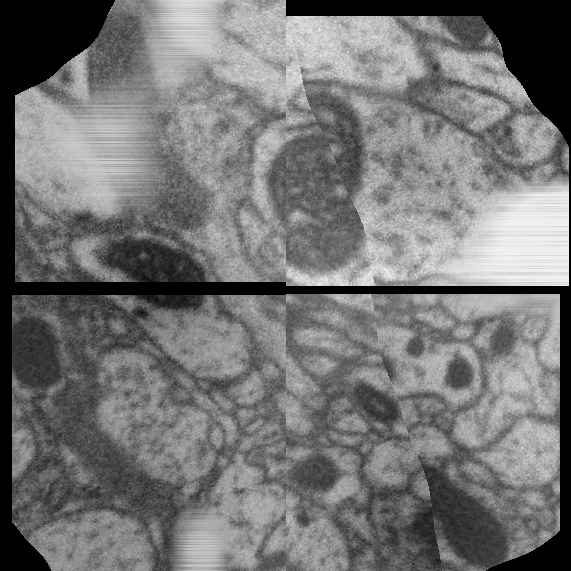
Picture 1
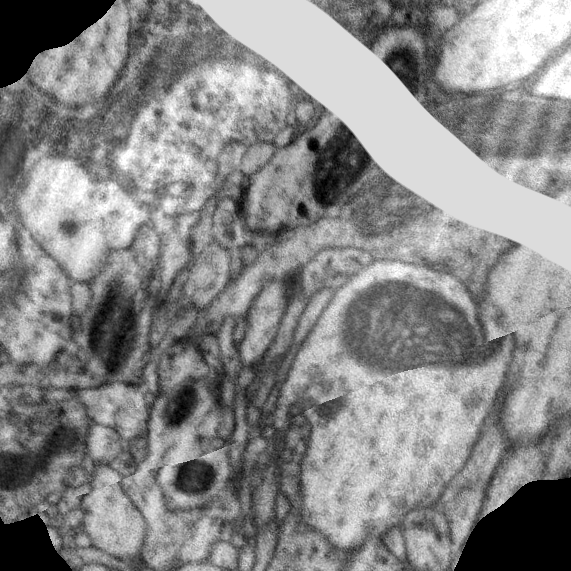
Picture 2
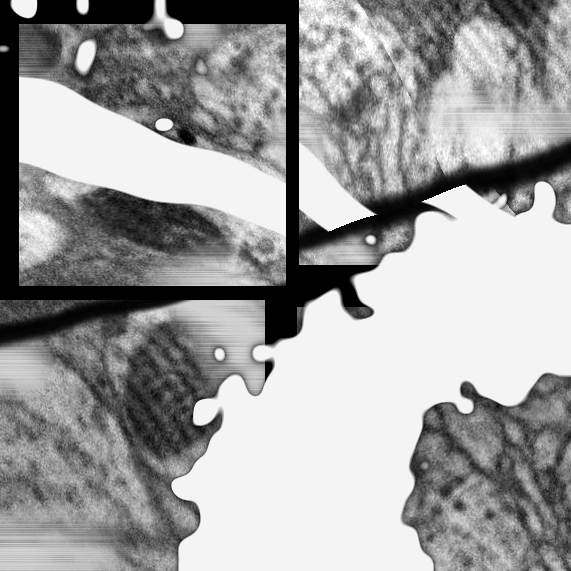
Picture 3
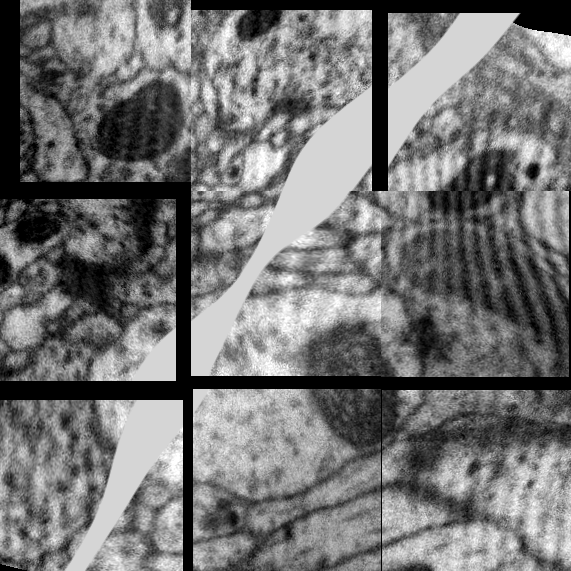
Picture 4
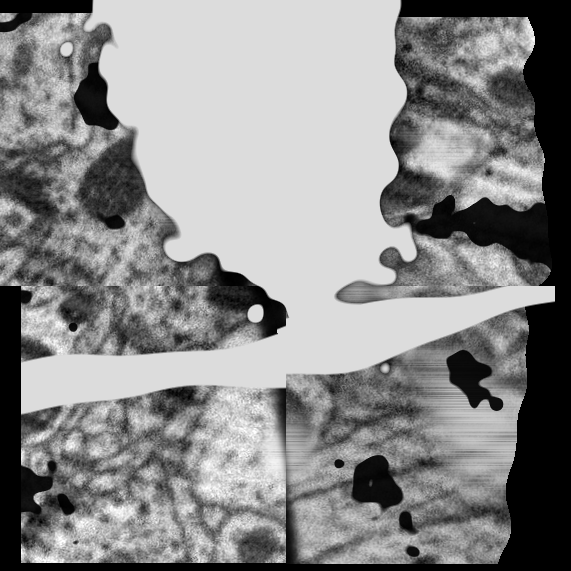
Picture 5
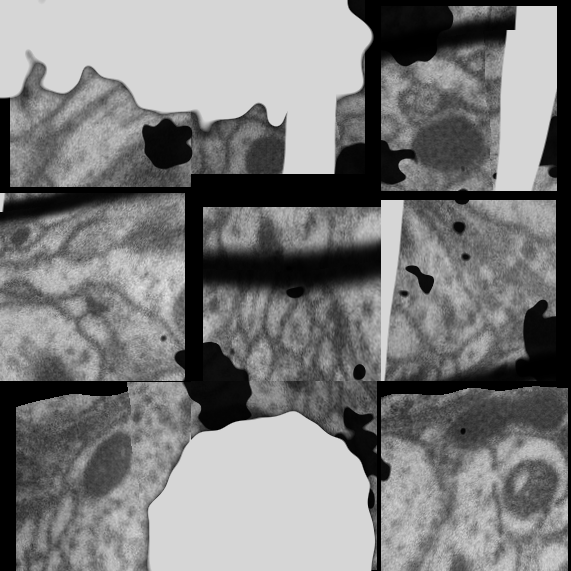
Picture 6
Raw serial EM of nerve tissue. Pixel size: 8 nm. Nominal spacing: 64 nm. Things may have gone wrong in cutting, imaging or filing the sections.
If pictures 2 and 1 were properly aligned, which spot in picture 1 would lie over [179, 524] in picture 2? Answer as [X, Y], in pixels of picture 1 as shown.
[505, 383]

